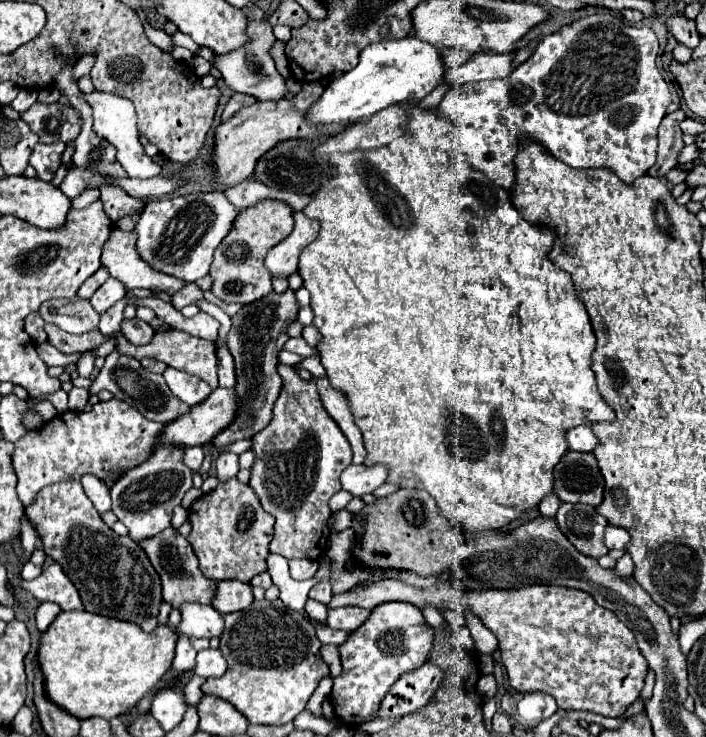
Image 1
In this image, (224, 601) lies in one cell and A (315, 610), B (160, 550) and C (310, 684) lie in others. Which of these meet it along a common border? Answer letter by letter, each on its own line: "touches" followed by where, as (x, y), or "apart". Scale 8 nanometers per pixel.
A: apart
B: touches (215, 593)
C: touches (240, 609)

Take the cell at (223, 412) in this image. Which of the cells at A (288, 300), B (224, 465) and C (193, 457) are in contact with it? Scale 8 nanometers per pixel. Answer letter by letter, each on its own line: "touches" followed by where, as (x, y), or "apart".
A: touches (236, 410)
B: apart
C: touches (193, 445)

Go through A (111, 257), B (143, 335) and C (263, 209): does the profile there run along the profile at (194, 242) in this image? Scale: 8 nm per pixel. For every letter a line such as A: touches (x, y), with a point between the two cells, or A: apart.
A: touches (151, 266)
B: apart
C: touches (222, 241)

